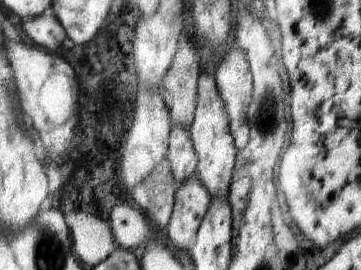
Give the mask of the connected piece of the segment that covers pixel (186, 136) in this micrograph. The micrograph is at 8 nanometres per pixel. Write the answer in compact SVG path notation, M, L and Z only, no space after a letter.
M173 125L168 139L168 153L166 157L171 167L171 175L177 183L187 181L196 175L197 153L194 151L189 129Z

